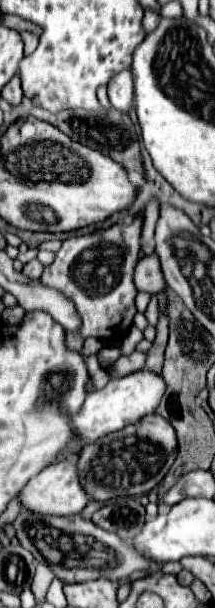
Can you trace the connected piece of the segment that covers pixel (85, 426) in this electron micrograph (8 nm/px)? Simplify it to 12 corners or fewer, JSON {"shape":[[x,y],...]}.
{"shape":[[143,368],[89,392],[73,416],[85,444],[153,414],[167,386]]}

